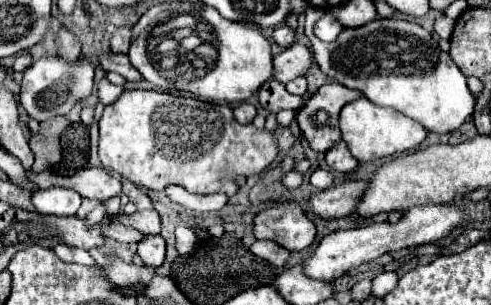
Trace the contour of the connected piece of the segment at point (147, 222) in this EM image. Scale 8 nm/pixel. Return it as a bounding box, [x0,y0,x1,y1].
[108,210,160,234]

